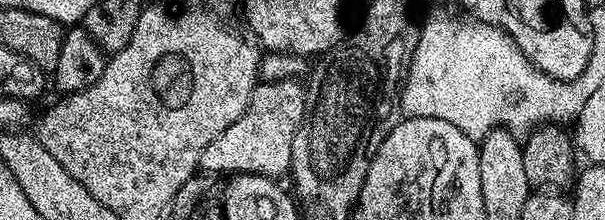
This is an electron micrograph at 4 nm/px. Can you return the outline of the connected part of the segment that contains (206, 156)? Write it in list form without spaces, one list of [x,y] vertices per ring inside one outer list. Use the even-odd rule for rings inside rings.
[[[269,79],[267,82],[257,83],[256,88],[250,94],[250,102],[246,106],[246,110],[237,120],[230,126],[226,126],[226,130],[222,130],[217,134],[210,142],[210,146],[206,146],[200,152],[199,167],[208,174],[239,174],[242,172],[248,172],[251,176],[271,176],[273,178],[280,178],[280,175],[287,173],[292,166],[292,147],[294,146],[294,134],[300,129],[300,125],[304,122],[306,115],[306,88],[302,83],[299,84],[299,79]]]

